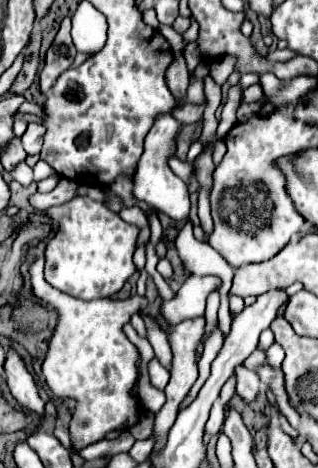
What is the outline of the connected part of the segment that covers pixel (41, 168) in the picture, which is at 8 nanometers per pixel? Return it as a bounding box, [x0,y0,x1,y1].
[33,159,59,182]

